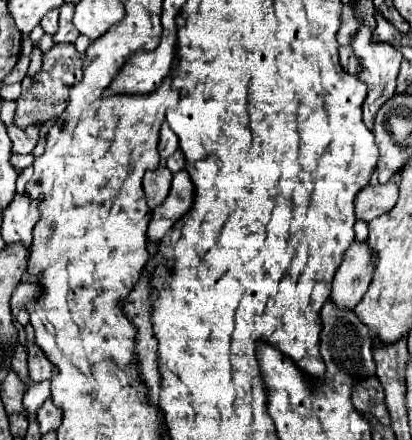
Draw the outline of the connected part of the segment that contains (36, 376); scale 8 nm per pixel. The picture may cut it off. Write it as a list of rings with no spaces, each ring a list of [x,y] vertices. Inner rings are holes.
[[[29,344],[27,346],[27,362],[29,362],[29,376],[33,382],[41,382],[41,380],[51,380],[51,362],[45,358],[45,354],[41,354],[41,350],[37,350],[37,344]]]

